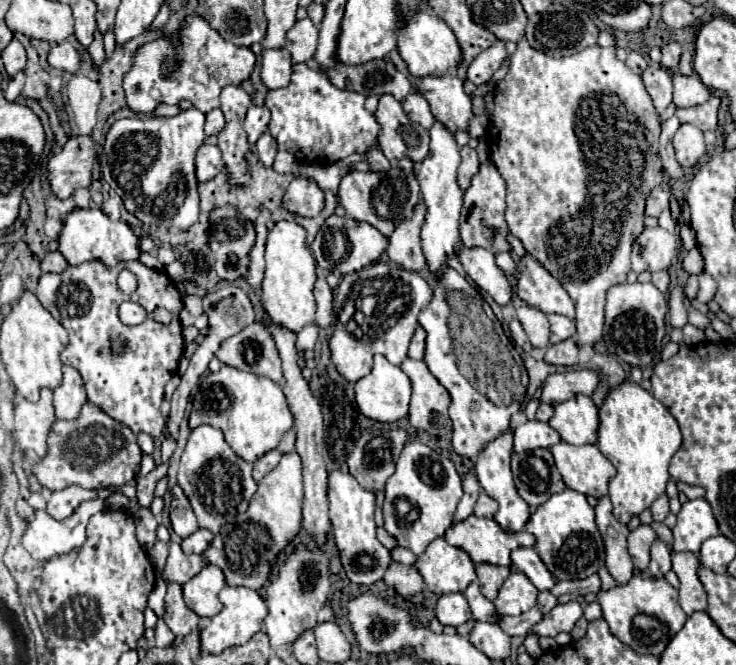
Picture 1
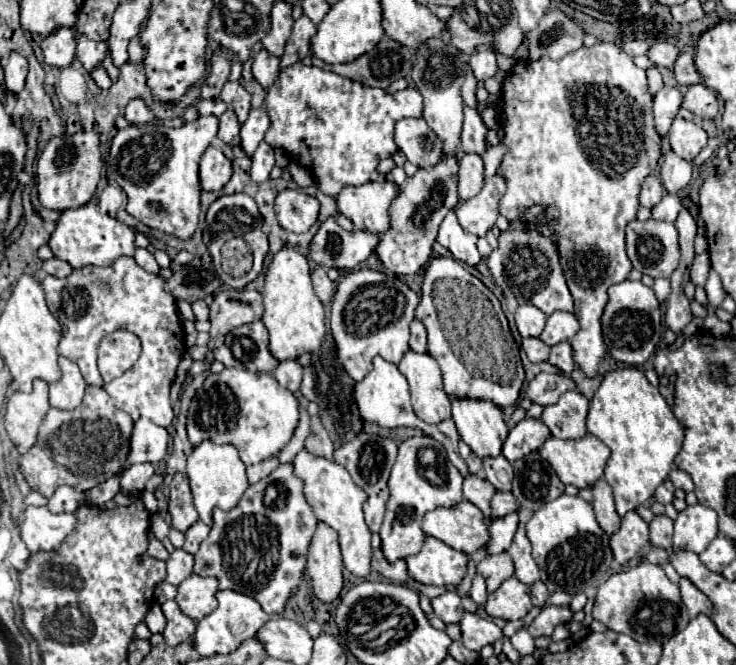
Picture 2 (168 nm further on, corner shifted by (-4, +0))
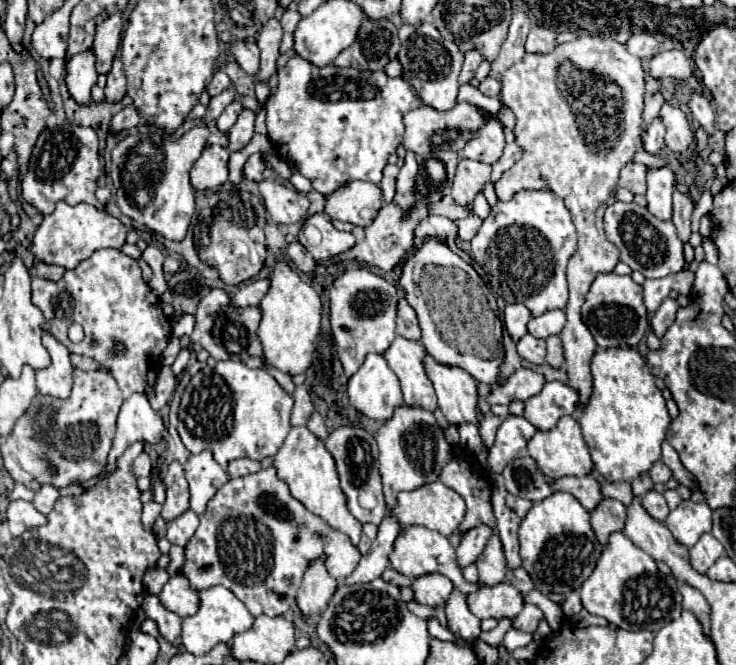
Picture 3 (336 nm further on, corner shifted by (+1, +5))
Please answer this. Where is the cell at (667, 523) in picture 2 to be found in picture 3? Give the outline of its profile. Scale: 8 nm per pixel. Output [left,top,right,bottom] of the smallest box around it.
[640,491,670,523]

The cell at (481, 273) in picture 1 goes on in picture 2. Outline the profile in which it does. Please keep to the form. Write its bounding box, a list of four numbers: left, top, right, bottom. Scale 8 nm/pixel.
[435,210,481,266]

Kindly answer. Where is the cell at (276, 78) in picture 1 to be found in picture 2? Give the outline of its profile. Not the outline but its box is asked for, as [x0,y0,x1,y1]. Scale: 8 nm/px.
[251,50,279,88]

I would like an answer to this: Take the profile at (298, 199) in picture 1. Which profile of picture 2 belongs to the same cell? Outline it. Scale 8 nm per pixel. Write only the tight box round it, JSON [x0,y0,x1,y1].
[275,188,319,234]

